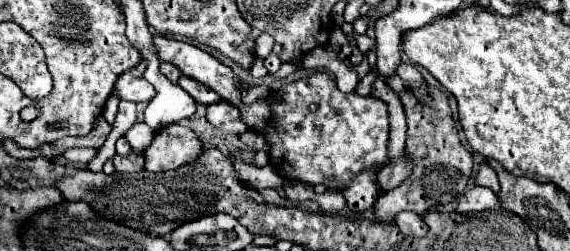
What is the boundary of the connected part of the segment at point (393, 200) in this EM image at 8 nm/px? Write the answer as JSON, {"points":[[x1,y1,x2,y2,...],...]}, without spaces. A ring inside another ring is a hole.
{"points":[[408,84,400,94,404,112,406,112,406,156,412,158,412,174,394,190,384,192,376,202,376,216,382,222,392,222,396,212,410,210,416,214,424,214,436,206,436,202,446,204,454,202,464,188,468,188,468,180,472,176,472,154,462,146,458,138,456,124,452,120,452,110,448,98,442,90,432,84]]}

